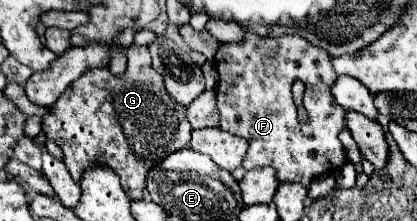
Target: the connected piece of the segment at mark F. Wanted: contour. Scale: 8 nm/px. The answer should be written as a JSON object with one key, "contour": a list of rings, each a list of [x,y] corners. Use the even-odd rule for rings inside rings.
{"contour":[[[249,32],[249,38],[241,42],[219,46],[215,68],[219,72],[217,108],[221,112],[221,128],[249,142],[243,160],[245,170],[271,166],[279,182],[289,180],[309,186],[315,176],[337,170],[347,162],[345,148],[341,148],[339,140],[345,110],[329,94],[337,74],[331,66],[331,56],[323,48],[307,44],[301,36],[271,38]],[[295,80],[305,84],[303,108],[309,114],[307,124],[299,122],[291,96]]]}

